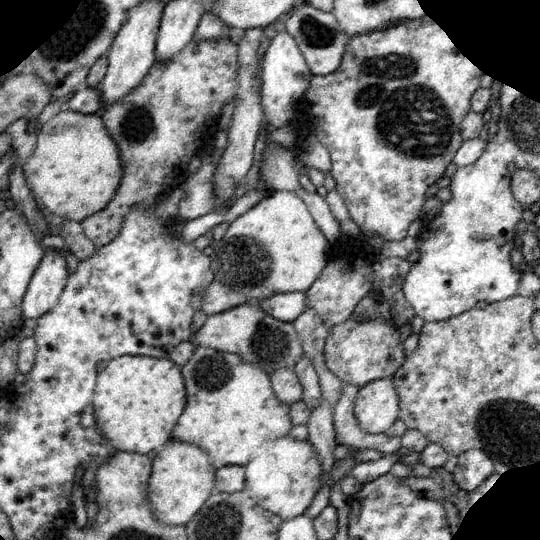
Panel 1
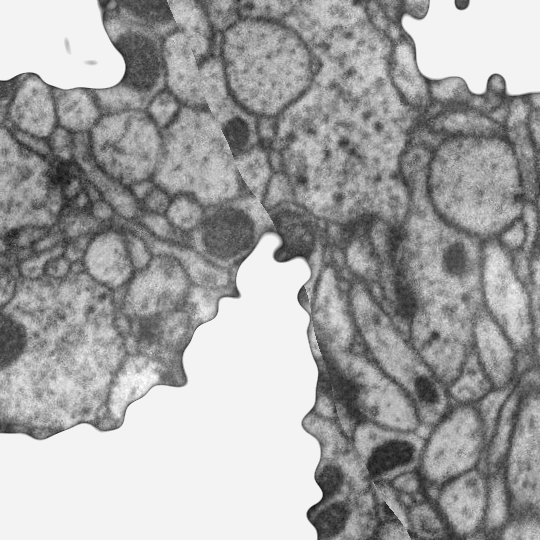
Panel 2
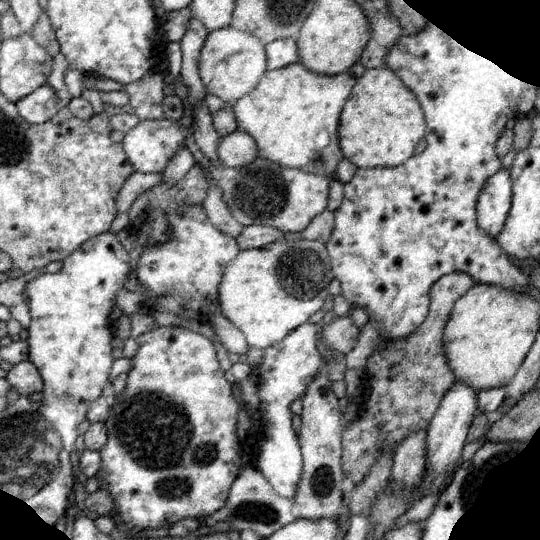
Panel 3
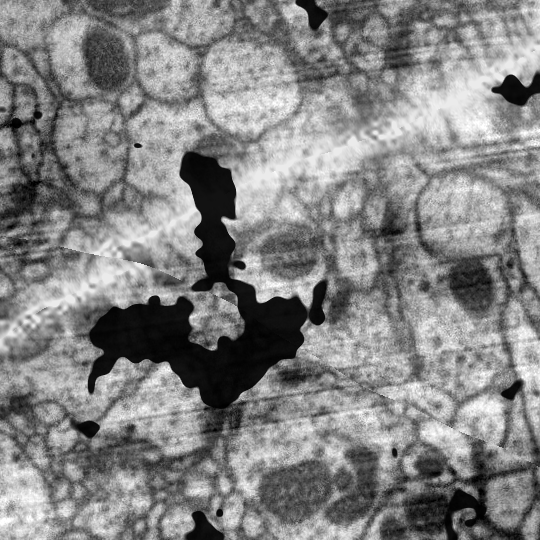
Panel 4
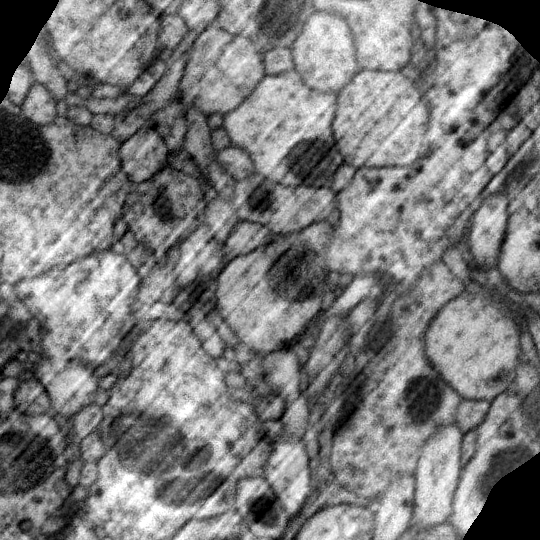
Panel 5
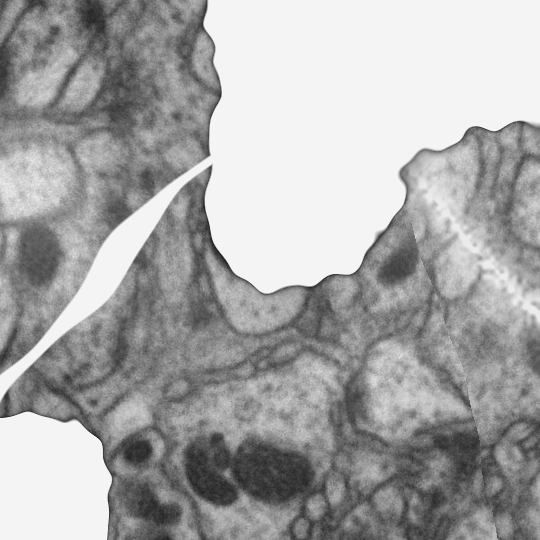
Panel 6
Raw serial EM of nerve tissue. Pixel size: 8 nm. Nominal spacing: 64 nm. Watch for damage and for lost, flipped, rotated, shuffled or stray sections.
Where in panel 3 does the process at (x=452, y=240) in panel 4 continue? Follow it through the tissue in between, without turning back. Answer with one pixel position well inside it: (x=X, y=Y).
(x=489, y=333)

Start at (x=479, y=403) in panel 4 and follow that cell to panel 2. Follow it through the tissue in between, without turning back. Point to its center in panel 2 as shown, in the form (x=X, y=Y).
(x=454, y=446)

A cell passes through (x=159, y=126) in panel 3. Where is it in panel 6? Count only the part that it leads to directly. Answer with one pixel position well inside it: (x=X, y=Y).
(x=454, y=272)

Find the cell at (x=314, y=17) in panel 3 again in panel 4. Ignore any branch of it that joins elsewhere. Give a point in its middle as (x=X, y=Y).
(x=167, y=70)

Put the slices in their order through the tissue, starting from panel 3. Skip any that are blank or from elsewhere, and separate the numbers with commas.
3, 2, 1, 5, 6, 4

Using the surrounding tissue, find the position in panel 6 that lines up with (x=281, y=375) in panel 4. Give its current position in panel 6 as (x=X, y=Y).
(x=290, y=362)

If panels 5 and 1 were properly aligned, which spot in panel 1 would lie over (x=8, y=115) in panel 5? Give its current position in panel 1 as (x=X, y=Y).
(x=505, y=463)

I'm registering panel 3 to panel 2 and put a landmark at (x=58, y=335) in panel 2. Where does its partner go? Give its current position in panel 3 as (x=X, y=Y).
(x=63, y=179)

